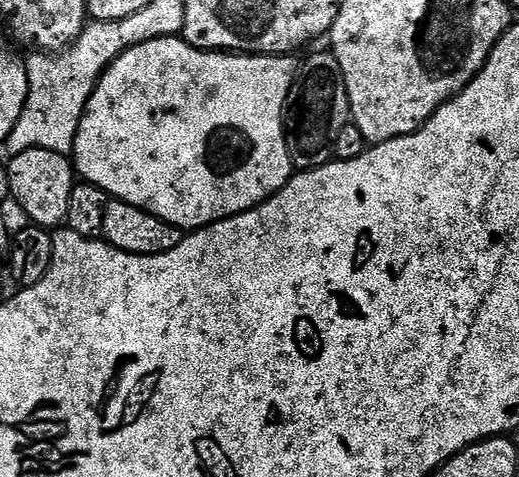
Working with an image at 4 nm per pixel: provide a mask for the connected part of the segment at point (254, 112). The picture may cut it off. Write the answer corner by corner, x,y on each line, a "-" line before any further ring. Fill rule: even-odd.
164,36
151,42
143,42
127,50
101,75
97,89
85,107
83,118
75,142
71,146
71,159
75,172
84,183
99,186
114,200
122,200
131,206
139,206
155,214
163,222
182,230
207,228
227,216
238,216
240,212
259,206
269,200
295,174
293,159
289,157
289,147
285,141
285,103
289,101
289,91
297,78
298,61
288,56
246,56
223,51
204,52
202,48
192,48
181,36

